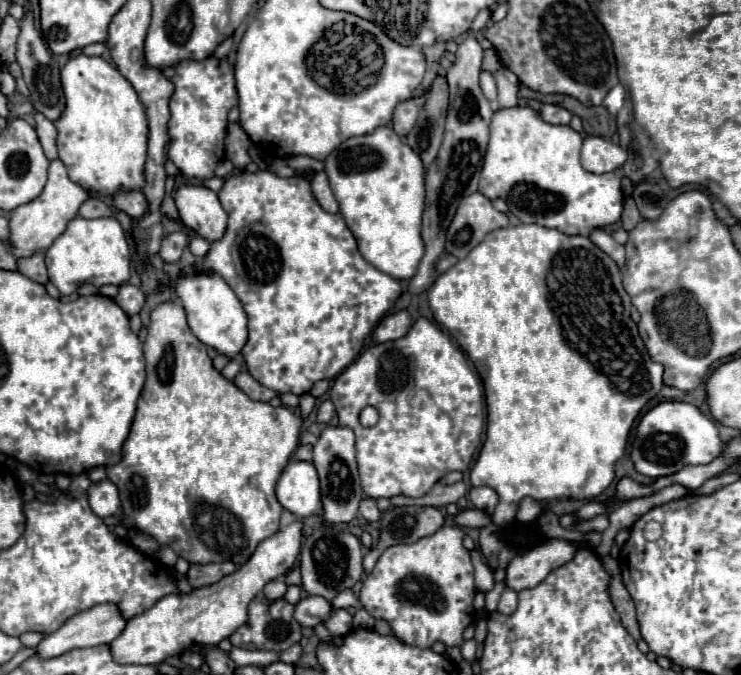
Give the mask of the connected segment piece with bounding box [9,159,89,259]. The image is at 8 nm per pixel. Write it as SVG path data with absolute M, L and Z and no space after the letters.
M59 159L51 161L49 179L47 179L47 185L41 191L41 195L37 199L33 199L31 203L17 207L11 213L11 219L9 219L9 249L15 255L15 259L31 257L31 255L51 247L51 243L65 231L67 223L77 215L77 209L81 207L81 203L85 199L89 199L89 191L79 187L77 183L73 183L67 177L67 169Z

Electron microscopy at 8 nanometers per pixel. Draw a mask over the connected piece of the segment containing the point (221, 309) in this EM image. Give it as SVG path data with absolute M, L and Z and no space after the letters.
M187 273L177 281L175 291L183 301L187 323L193 335L203 345L213 347L217 353L227 355L229 359L235 359L245 347L249 339L249 331L247 331L247 315L243 311L243 305L237 299L237 295L229 289L229 285L225 285L225 281L215 273L199 273L199 275Z

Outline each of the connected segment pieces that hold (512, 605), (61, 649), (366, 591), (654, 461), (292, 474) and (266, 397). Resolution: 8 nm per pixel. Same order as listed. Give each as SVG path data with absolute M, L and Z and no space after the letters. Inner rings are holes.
M507 587L507 589L501 593L497 611L503 613L503 615L511 615L515 609L517 609L517 591L513 591L513 589Z
M97 605L89 611L73 615L69 621L65 621L55 633L47 635L35 647L35 653L39 659L51 659L51 657L59 657L71 649L77 649L77 647L95 647L95 645L111 643L121 633L123 627L125 627L125 619L121 617L121 613L117 613L117 605Z
M445 525L433 537L423 537L413 545L385 549L359 591L359 601L369 615L389 621L395 637L417 647L431 647L435 641L459 647L463 631L475 615L473 597L473 565L463 547L463 531L455 525ZM409 581L413 581L413 589L407 587Z
M665 401L647 411L631 441L631 461L641 475L665 477L687 465L707 465L723 453L723 441L713 419L703 415L695 405L683 401Z
M291 461L277 481L279 503L297 517L311 517L323 509L319 477L313 463Z
M241 371L237 373L237 377L233 379L233 385L237 385L247 397L255 399L255 401L271 401L277 393L273 393L271 389L259 385L247 371Z

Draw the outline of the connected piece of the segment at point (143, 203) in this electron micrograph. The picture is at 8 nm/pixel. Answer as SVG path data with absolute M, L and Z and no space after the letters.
M119 191L115 197L113 197L113 203L117 209L121 209L123 213L127 213L129 217L143 217L149 209L149 203L145 199L145 195L141 191L131 191L131 193L125 193L125 191Z

